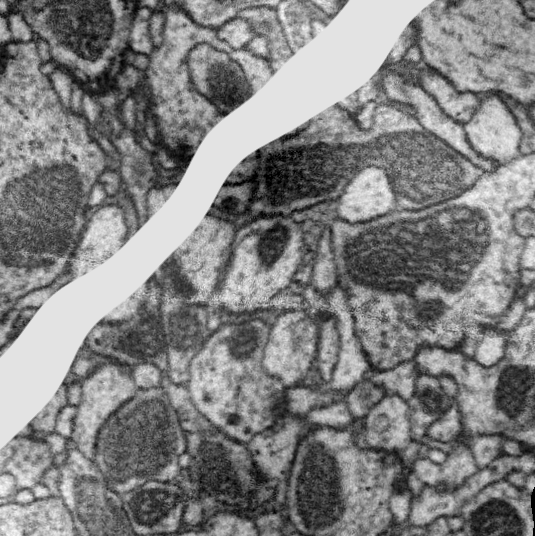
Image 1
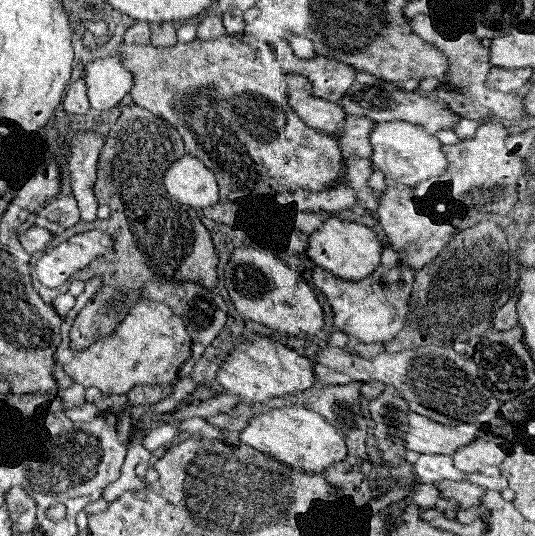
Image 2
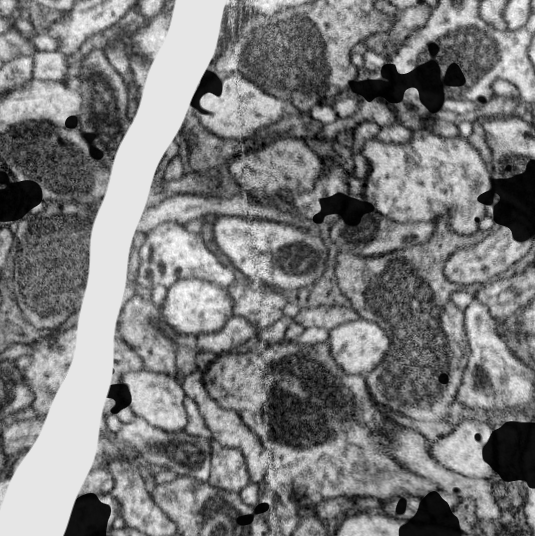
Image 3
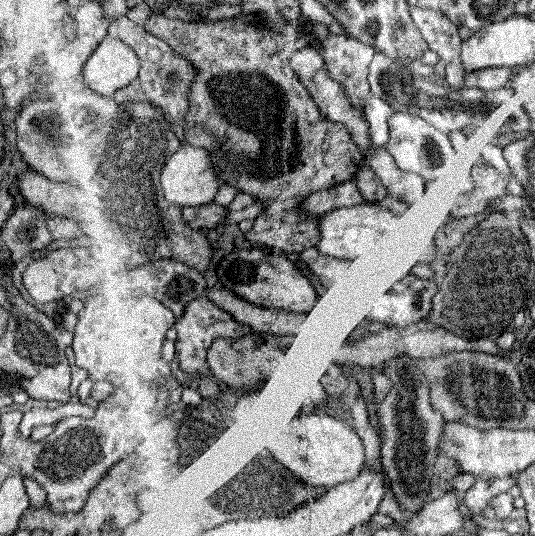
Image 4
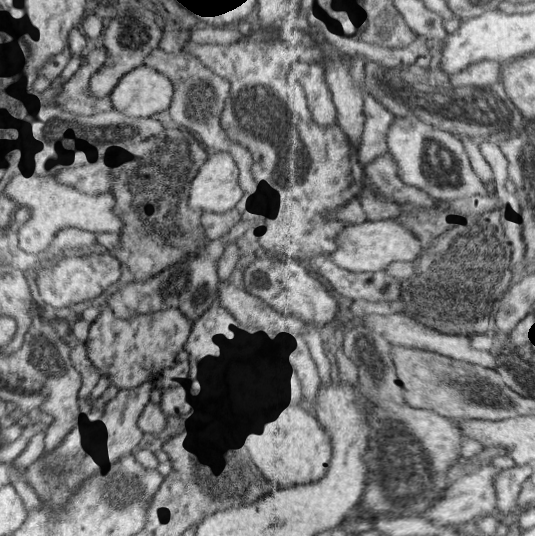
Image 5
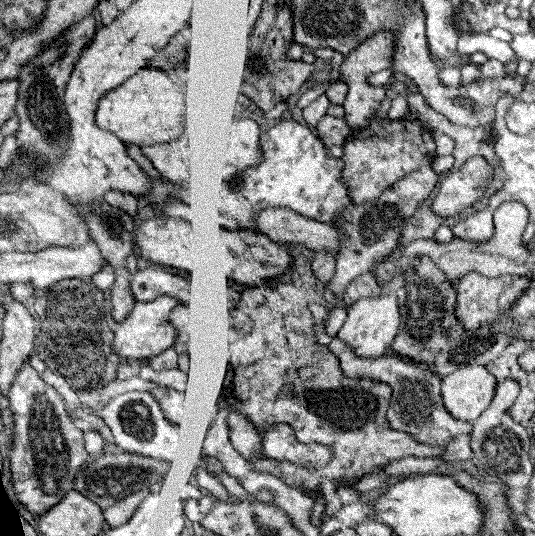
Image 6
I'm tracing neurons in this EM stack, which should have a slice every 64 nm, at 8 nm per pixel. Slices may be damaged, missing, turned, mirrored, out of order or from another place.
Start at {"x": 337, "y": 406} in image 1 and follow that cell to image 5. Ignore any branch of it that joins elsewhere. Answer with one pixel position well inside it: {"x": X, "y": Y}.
{"x": 429, "y": 158}

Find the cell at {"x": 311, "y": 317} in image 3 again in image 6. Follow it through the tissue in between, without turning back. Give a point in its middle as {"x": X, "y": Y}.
{"x": 365, "y": 284}

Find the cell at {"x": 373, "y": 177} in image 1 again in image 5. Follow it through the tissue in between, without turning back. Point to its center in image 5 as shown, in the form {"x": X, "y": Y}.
{"x": 217, "y": 189}

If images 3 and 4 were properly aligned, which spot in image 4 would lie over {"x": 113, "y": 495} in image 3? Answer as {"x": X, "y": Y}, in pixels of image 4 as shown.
{"x": 473, "y": 62}

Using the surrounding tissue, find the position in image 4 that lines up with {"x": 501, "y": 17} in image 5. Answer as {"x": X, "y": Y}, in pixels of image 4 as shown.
{"x": 509, "y": 26}

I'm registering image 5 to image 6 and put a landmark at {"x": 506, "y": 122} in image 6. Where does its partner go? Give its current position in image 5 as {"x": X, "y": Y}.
{"x": 20, "y": 329}

